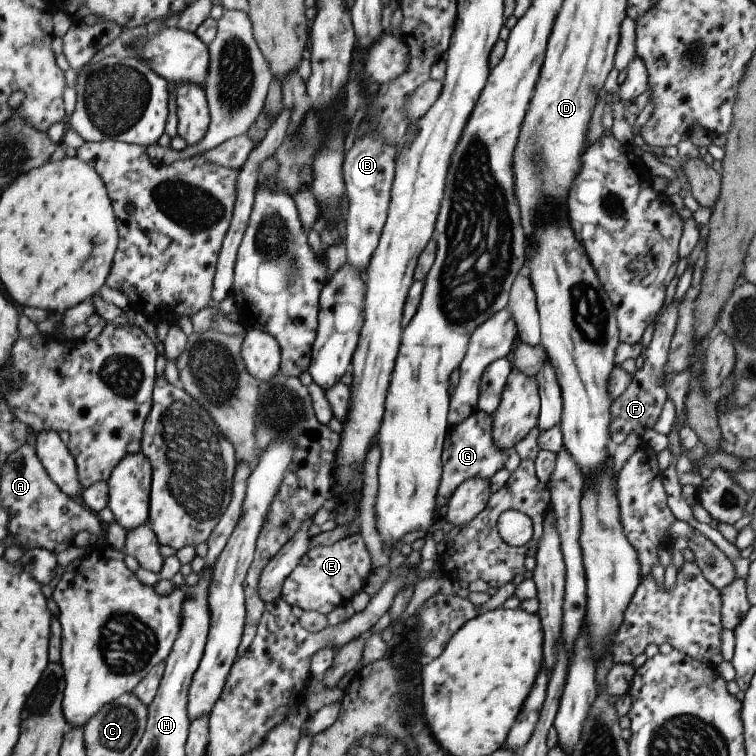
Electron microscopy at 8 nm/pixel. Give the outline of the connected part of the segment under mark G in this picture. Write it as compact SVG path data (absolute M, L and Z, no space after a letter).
M476 410L458 425L448 427L440 454L442 471L436 490L436 505L432 508L437 513L436 517L441 516L451 493L464 480L470 478L489 479L496 470L503 467L507 453L498 449L492 442L490 422L491 415Z

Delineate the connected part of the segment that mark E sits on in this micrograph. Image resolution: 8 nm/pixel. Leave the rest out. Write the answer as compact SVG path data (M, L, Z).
M360 534L347 535L333 544L307 549L295 568L283 579L280 597L290 607L326 615L361 590L371 571L370 558Z

